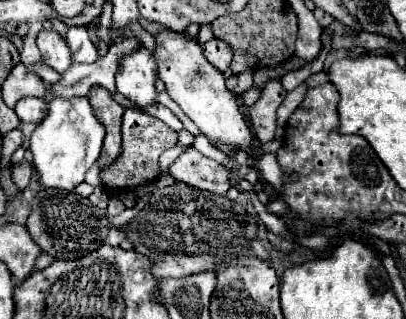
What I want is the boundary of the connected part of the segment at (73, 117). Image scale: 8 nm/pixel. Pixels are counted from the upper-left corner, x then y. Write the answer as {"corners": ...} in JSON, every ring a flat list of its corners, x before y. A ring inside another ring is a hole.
{"corners":[[89,96,53,98,49,102,47,118,31,134,33,166,41,176,45,188,73,190,83,182,85,172,97,162,105,140,105,126,99,122]]}

